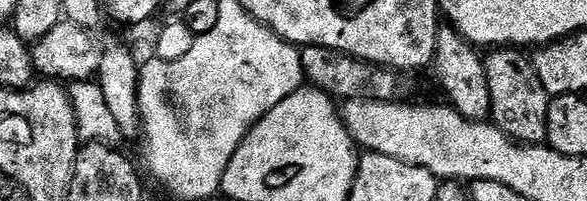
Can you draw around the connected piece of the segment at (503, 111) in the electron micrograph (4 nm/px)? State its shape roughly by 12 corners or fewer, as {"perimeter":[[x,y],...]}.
{"perimeter":[[519,47],[486,54],[493,121],[547,139],[553,98]]}

